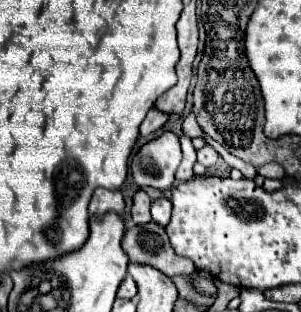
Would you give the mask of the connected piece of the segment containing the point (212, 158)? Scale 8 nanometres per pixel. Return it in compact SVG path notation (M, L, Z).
M204 145L202 149L198 149L198 163L202 163L204 167L212 167L218 161L218 157L220 155L210 145Z

